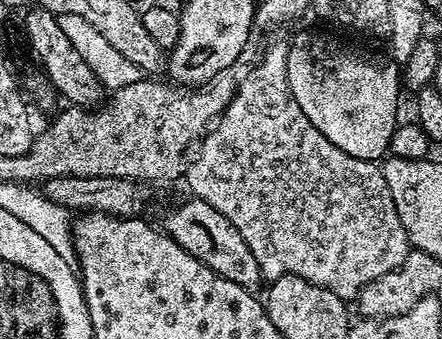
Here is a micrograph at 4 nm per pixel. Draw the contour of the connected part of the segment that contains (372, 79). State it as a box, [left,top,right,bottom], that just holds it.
[288,36,402,162]

